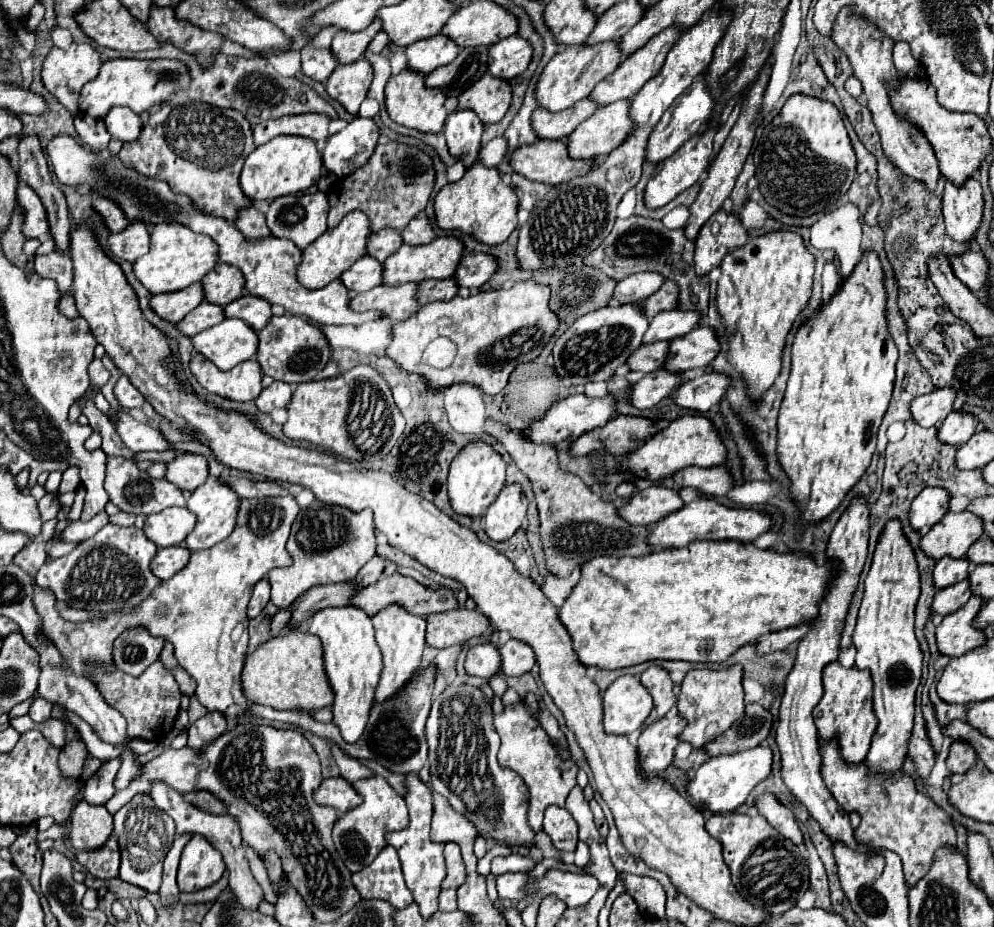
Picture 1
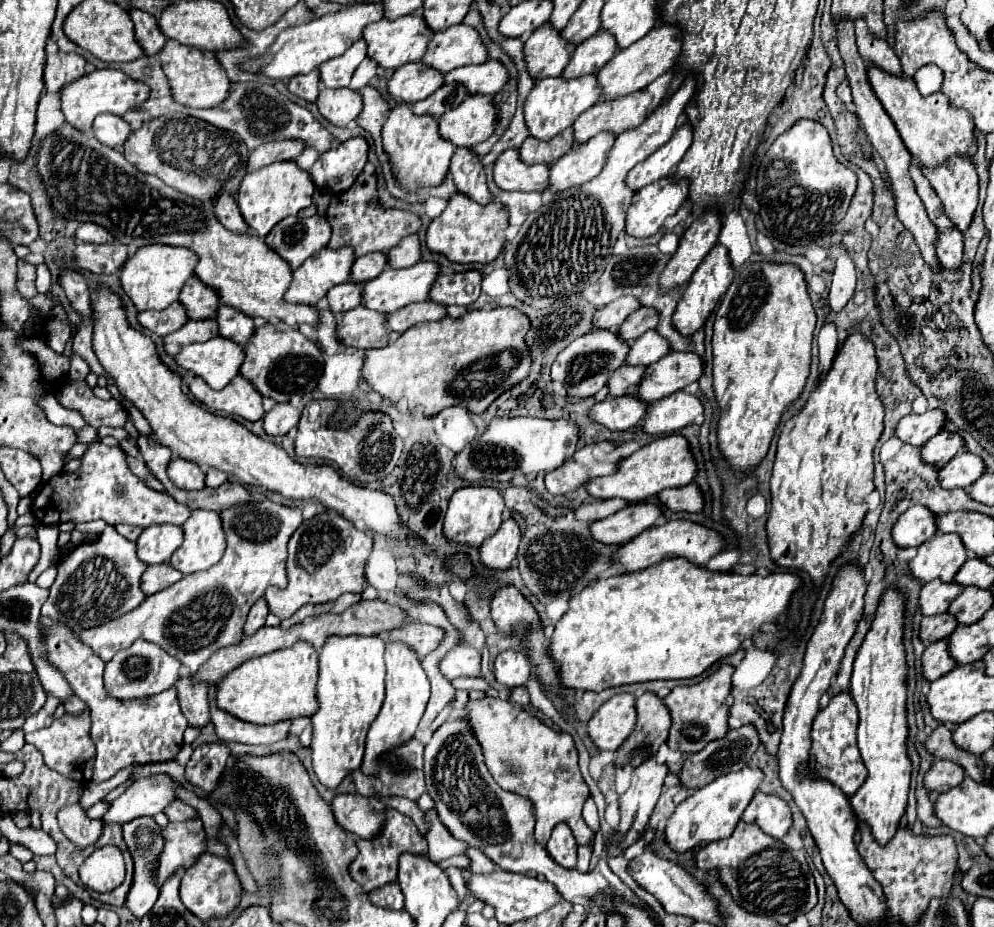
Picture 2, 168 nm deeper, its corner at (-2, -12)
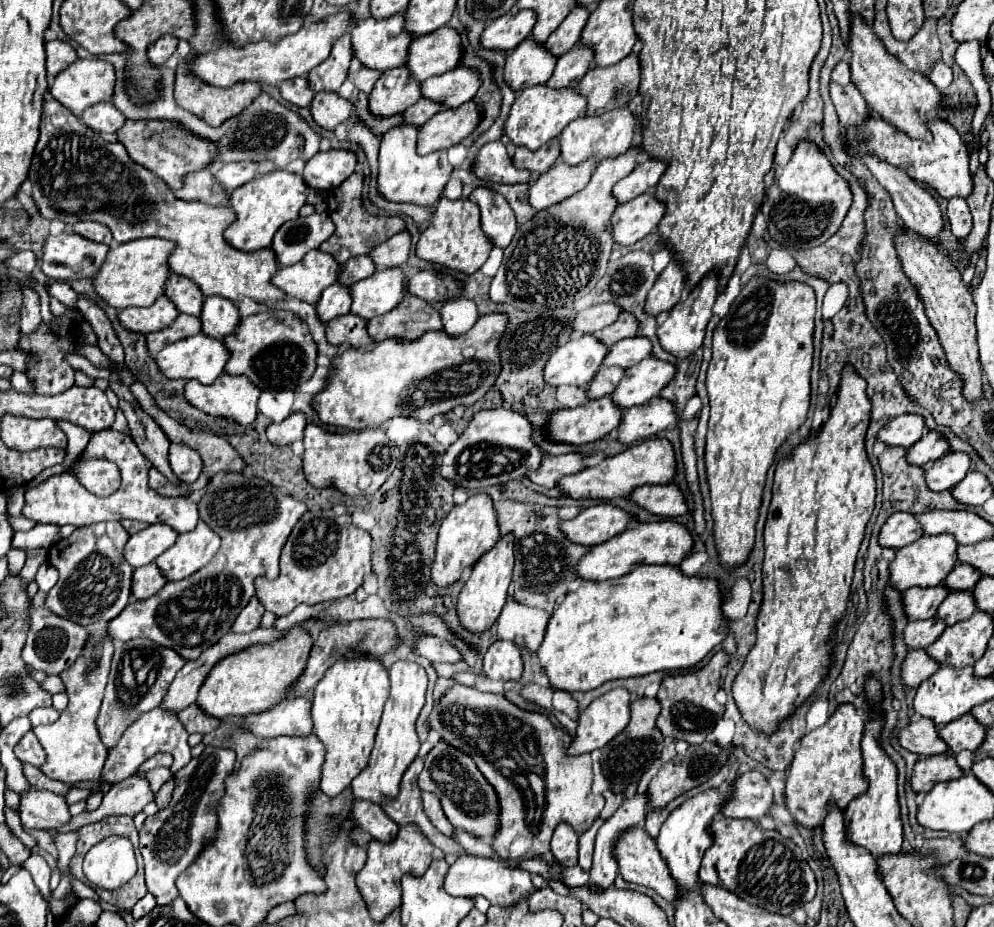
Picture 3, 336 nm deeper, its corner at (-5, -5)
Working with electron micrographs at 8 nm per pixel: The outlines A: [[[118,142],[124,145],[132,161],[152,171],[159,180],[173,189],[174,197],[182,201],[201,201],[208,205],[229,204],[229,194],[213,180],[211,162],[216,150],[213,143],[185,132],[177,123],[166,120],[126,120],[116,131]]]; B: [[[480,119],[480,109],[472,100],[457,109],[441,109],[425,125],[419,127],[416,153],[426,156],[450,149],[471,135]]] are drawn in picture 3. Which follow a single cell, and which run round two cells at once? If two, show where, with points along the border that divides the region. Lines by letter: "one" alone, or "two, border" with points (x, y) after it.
A: two, border (209, 168), (204, 167), (188, 172), (182, 178), (180, 186), (173, 191)
B: one

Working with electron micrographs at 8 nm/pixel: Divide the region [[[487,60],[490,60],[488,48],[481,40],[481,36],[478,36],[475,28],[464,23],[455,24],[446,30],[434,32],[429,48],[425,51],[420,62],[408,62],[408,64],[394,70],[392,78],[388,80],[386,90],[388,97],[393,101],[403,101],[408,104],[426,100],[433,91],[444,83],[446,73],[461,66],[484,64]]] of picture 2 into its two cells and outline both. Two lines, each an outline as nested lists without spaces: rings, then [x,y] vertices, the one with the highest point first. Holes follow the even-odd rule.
[[[459,23],[434,32],[420,62],[435,71],[448,73],[461,66],[484,64],[490,60],[485,42],[472,26]]]
[[[408,62],[394,70],[386,91],[393,101],[415,104],[437,90],[444,83],[445,75],[423,62]]]

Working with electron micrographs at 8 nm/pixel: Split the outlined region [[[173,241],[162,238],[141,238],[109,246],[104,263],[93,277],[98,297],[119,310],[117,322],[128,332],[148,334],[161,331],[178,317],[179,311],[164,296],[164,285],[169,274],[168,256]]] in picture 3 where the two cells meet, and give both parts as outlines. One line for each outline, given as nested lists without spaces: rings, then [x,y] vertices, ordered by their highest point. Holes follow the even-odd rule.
[[[141,238],[109,246],[104,263],[93,277],[98,297],[116,310],[152,305],[156,298],[164,294],[169,274],[168,256],[173,246],[173,241],[162,238]]]
[[[164,294],[147,307],[128,307],[119,310],[117,322],[128,332],[148,334],[161,331],[178,317],[179,311]]]

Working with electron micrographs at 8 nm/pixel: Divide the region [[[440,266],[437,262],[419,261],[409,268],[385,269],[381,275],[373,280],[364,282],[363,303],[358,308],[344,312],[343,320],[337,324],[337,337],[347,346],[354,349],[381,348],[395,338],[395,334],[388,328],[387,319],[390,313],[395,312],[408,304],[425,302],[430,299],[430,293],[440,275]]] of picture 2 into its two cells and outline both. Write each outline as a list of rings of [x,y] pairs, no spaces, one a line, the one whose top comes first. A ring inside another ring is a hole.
[[[419,261],[409,268],[395,269],[388,267],[377,278],[364,282],[362,306],[378,312],[392,313],[400,308],[408,307],[408,304],[425,302],[430,299],[430,293],[440,275],[439,268],[439,264],[434,261]]]
[[[359,306],[344,312],[343,320],[337,324],[337,337],[354,349],[381,348],[395,338],[388,328],[390,313],[378,312]]]

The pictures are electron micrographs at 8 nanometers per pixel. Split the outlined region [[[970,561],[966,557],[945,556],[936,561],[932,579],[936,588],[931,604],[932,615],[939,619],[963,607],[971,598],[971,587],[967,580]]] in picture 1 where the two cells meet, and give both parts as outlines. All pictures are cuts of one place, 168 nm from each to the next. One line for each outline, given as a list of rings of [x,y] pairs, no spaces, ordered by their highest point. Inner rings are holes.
[[[945,556],[936,561],[932,579],[936,591],[947,588],[957,582],[962,582],[968,578],[970,573],[970,561],[966,557],[951,558]]]
[[[967,579],[936,591],[931,604],[932,615],[937,619],[951,615],[952,612],[963,607],[971,595],[971,587]]]

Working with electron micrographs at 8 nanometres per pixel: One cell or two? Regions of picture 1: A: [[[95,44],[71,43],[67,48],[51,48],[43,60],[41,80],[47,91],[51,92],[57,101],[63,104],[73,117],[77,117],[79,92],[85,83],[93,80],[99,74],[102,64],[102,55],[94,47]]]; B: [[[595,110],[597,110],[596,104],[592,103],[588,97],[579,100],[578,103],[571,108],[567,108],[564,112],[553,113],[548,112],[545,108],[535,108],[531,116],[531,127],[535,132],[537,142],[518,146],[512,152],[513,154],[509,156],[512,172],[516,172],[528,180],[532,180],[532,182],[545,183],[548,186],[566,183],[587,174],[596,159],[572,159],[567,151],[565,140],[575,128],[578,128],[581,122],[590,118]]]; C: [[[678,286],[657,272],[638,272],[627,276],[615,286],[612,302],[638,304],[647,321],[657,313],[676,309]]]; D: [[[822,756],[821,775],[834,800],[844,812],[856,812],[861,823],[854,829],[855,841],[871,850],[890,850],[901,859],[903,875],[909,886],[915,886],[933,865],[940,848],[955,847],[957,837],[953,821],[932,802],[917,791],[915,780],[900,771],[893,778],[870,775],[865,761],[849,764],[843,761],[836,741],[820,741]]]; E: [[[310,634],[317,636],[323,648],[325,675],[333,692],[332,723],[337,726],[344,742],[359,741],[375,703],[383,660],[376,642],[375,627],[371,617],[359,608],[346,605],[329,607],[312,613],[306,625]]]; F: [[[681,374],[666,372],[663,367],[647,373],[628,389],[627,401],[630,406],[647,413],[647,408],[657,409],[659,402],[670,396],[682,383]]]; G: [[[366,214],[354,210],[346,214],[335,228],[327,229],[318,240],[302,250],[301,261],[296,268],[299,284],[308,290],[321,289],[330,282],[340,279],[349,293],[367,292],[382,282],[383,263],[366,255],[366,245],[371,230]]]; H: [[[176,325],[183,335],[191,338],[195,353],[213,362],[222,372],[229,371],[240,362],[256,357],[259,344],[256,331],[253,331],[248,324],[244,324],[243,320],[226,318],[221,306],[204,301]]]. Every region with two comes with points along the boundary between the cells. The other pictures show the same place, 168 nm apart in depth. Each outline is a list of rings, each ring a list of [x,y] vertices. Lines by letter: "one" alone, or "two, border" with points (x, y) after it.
A: one
B: two, border (537, 139), (551, 139), (564, 140)
C: two, border (665, 278), (655, 291), (638, 304)
D: one
E: one
F: one
G: two, border (365, 255), (359, 257), (340, 278)
H: two, border (226, 318), (198, 331), (191, 338)

